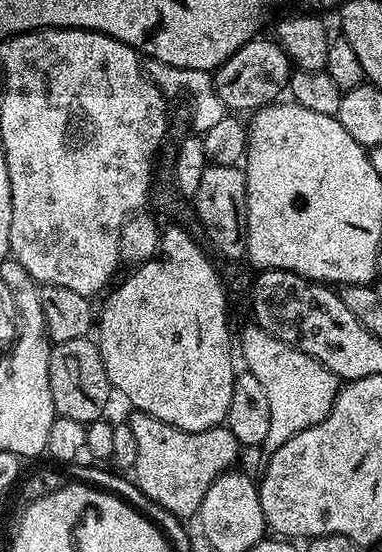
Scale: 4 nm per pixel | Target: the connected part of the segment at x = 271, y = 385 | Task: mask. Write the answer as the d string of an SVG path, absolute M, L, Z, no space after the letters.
M256 323L241 333L239 341L239 357L245 360L244 368L267 391L267 399L271 406L271 427L267 430L264 443L266 450L272 451L283 447L287 439L291 439L299 431L322 421L331 411L333 400L337 397L339 379L323 363L311 359L303 351L291 348L287 343L275 339Z

